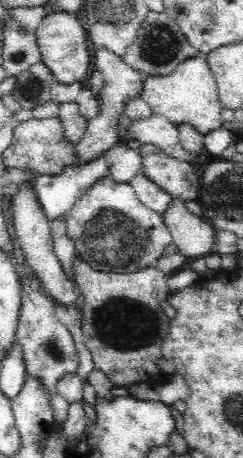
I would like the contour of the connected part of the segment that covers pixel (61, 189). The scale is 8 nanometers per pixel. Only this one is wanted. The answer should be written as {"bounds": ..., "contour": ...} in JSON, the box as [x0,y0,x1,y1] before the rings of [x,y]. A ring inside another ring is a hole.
{"bounds":[30,155,108,221],"contour":[[[102,155],[83,165],[69,165],[57,176],[40,175],[30,181],[37,201],[49,221],[66,217],[67,211],[98,179],[108,175]]]}

